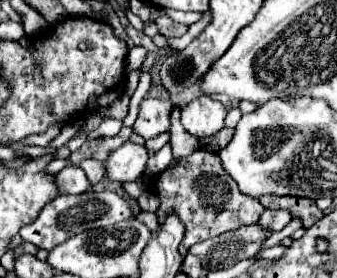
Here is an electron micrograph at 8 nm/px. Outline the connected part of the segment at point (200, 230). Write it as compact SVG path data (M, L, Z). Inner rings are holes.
M197 149L191 155L181 157L177 165L167 167L155 181L155 195L159 199L159 209L155 211L159 223L169 215L177 215L185 225L185 235L179 245L181 257L185 257L189 247L199 241L217 237L243 225L257 223L261 213L265 211L257 197L249 197L239 191L237 183L223 169L219 155L207 149Z

